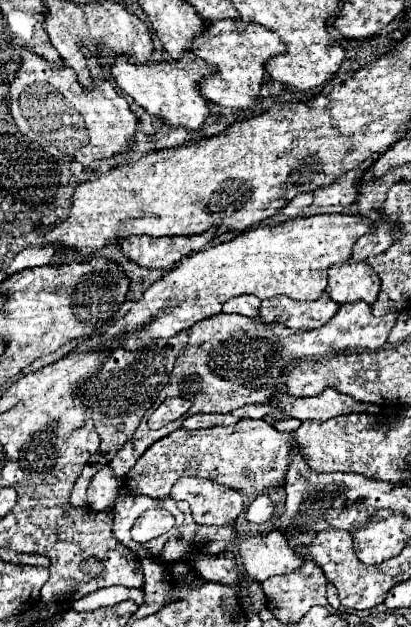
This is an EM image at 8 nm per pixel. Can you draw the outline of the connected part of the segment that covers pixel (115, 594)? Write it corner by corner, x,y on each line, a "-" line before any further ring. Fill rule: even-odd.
108,586
108,588
100,588
80,600
74,602
76,610
94,610
100,606
110,606
110,604
118,604
122,600
134,600
138,606
144,604
144,592
138,588
126,588
126,586

